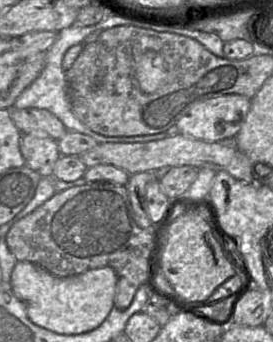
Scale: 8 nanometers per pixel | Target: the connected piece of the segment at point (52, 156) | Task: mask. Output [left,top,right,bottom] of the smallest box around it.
[20,134,61,177]

